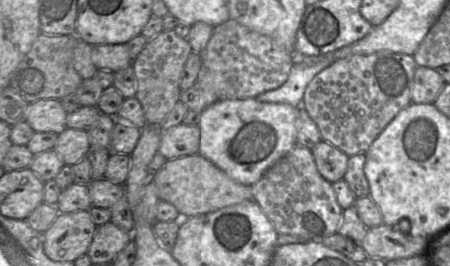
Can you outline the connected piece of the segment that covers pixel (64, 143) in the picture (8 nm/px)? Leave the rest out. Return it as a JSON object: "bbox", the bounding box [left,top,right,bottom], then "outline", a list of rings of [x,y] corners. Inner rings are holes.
{"bbox":[54,128,90,166],"outline":[[[66,128],[58,134],[54,150],[65,165],[73,166],[87,157],[90,147],[87,131]]]}

